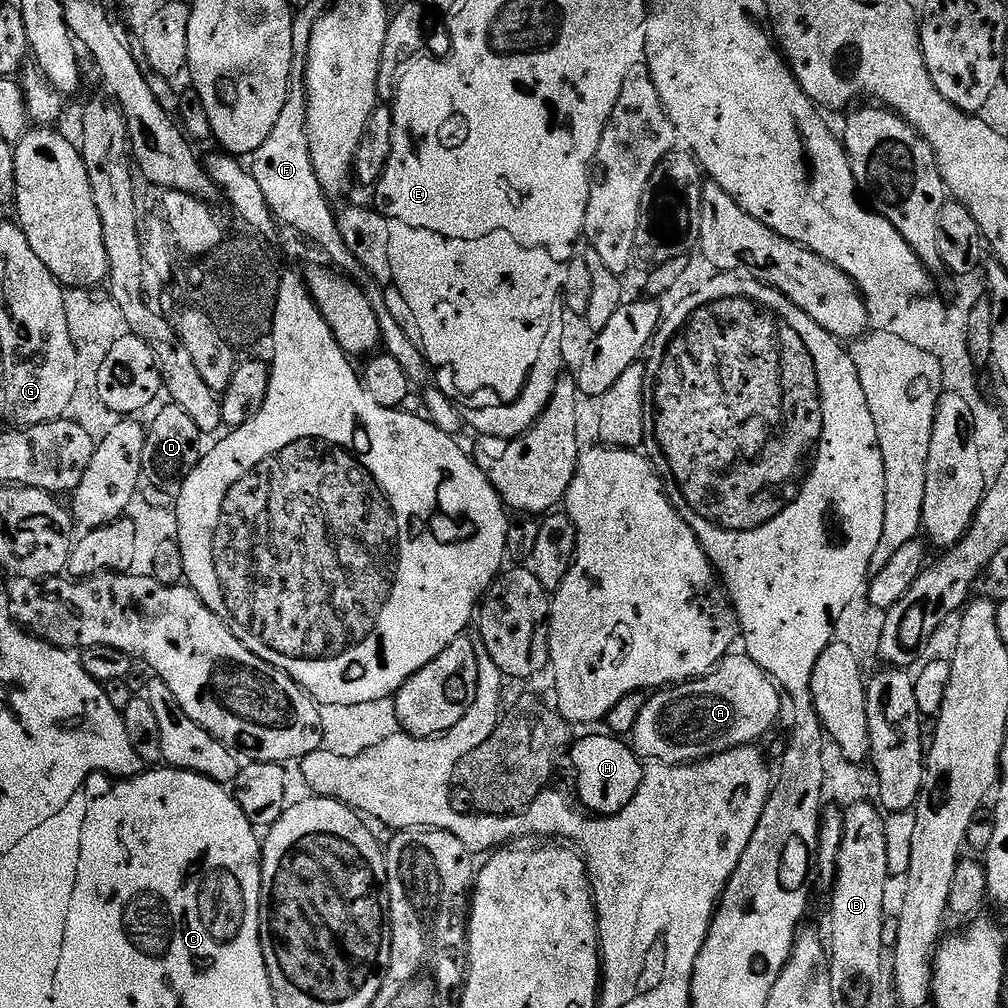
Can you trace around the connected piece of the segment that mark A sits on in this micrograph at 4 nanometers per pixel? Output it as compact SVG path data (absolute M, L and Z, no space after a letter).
M729 654L716 665L712 671L707 672L705 676L699 676L697 680L687 681L679 686L669 686L653 691L648 696L646 706L642 706L642 714L638 714L638 722L634 726L630 737L631 747L634 749L637 756L648 762L659 762L661 764L691 764L697 760L707 760L709 756L717 756L720 752L725 752L731 748L740 748L743 746L753 745L755 742L760 742L764 735L771 730L776 724L776 719L780 716L780 696L782 700L782 692L772 677L766 675L760 667L746 654Z

